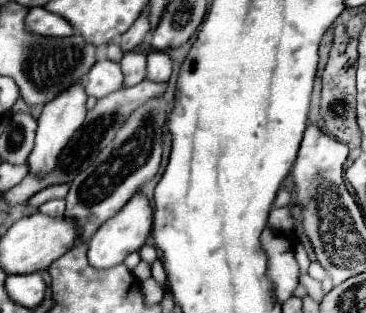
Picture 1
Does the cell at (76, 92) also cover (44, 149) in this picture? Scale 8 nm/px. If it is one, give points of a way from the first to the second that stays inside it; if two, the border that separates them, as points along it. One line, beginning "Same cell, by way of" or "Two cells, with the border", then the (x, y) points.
Same cell, by way of (46, 147)

